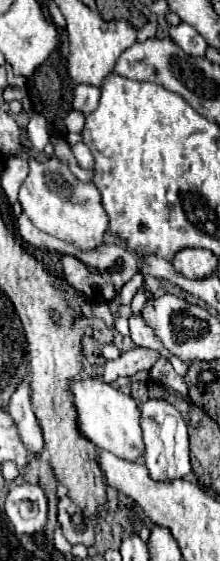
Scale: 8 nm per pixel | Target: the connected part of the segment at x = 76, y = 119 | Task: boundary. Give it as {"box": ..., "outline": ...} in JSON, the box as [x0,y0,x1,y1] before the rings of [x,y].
{"box":[64,111,84,133],"outline":[[[70,111],[68,117],[64,119],[64,127],[68,133],[80,133],[84,127],[84,115],[78,111]]]}

